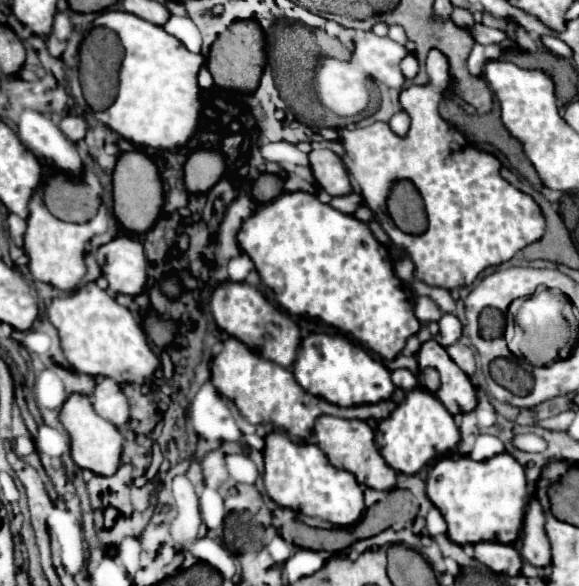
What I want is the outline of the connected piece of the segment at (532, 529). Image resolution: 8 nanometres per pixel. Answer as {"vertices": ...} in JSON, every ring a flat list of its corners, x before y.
{"vertices":[[536,498,530,502,526,518,524,518,520,554,526,562,530,562,532,566,538,566,538,568,548,566,552,560,550,542,546,540,546,532,544,532,544,512]]}

